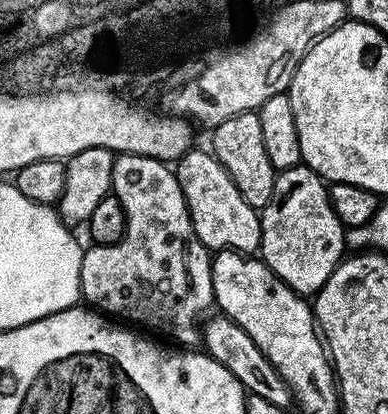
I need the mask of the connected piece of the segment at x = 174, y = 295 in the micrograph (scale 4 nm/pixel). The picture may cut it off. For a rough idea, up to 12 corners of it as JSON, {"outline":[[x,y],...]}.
{"outline":[[121,153],[115,245],[84,249],[83,300],[199,346],[212,257],[175,172]]}

